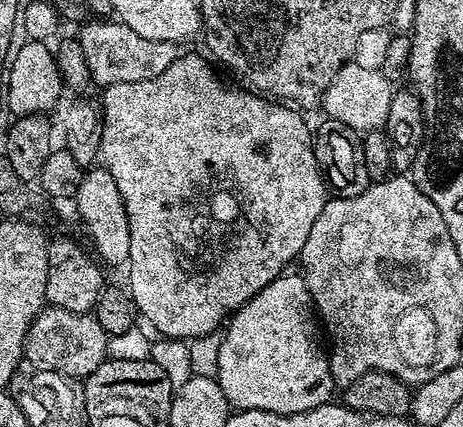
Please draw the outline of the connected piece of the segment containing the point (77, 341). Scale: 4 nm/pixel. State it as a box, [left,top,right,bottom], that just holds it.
[23,304,109,380]

